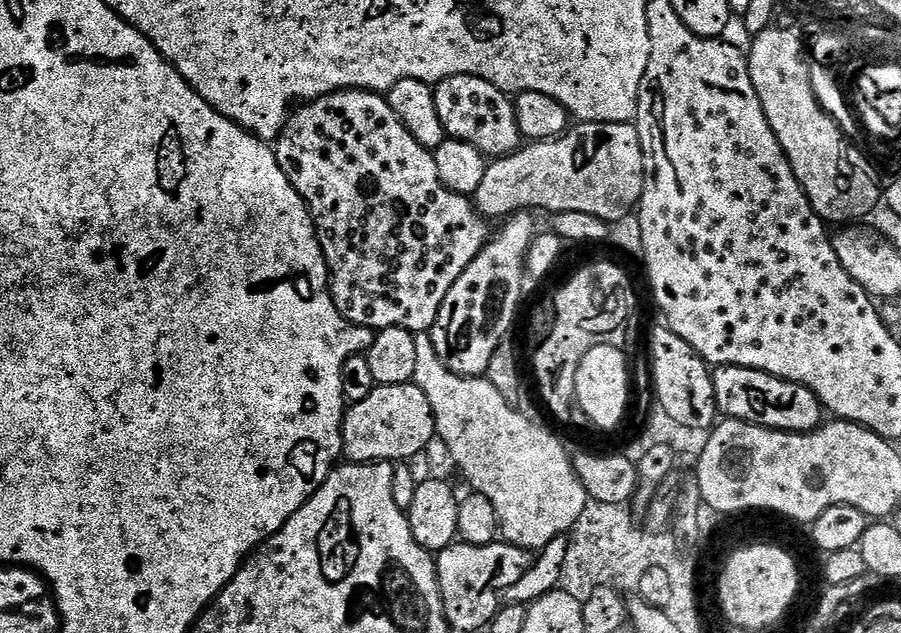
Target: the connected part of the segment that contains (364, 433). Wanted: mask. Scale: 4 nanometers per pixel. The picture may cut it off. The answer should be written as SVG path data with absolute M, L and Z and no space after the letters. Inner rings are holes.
M414 382L410 384L381 384L362 402L351 405L344 414L343 455L353 464L374 464L377 462L408 462L421 455L433 439L437 439L436 415L430 406L430 398Z

